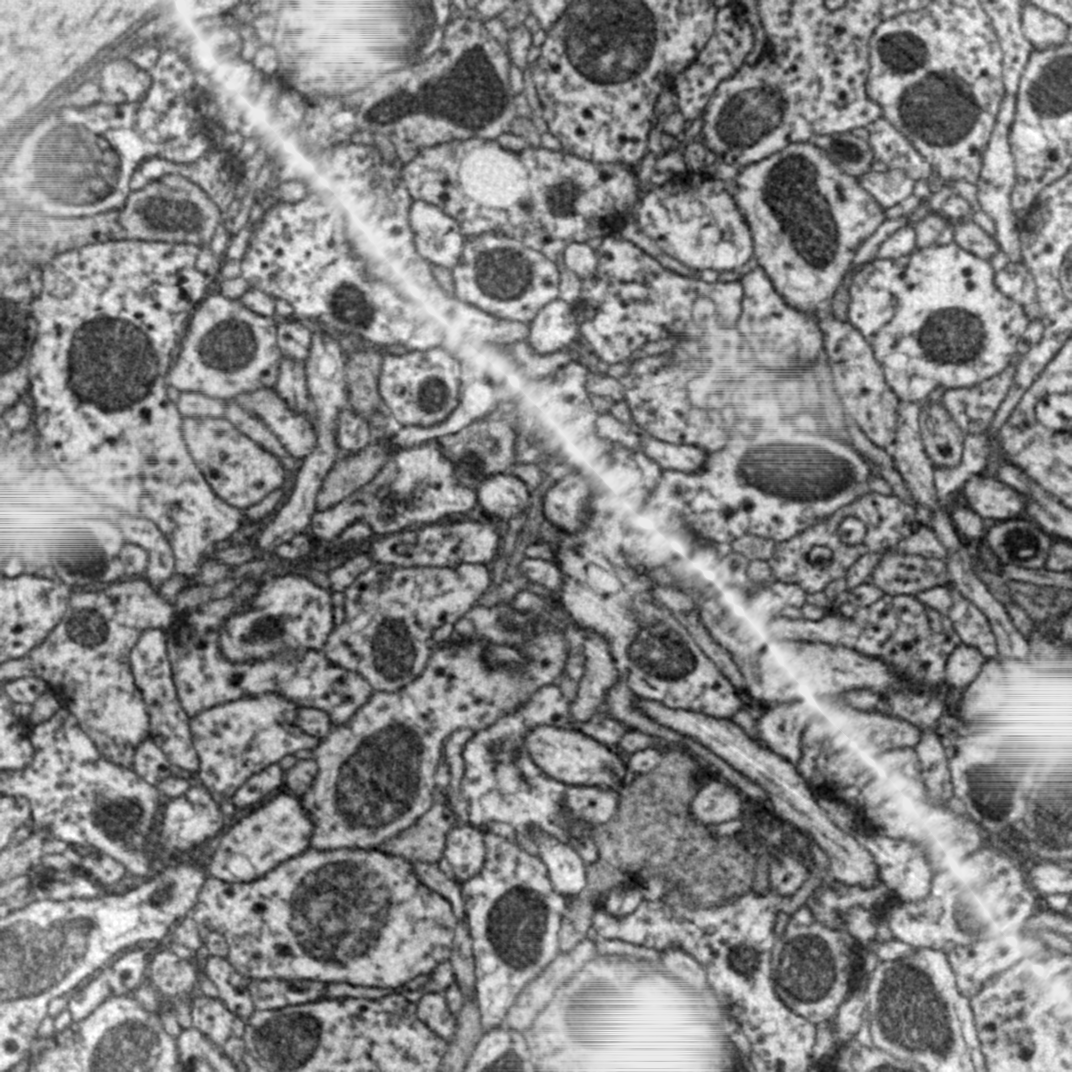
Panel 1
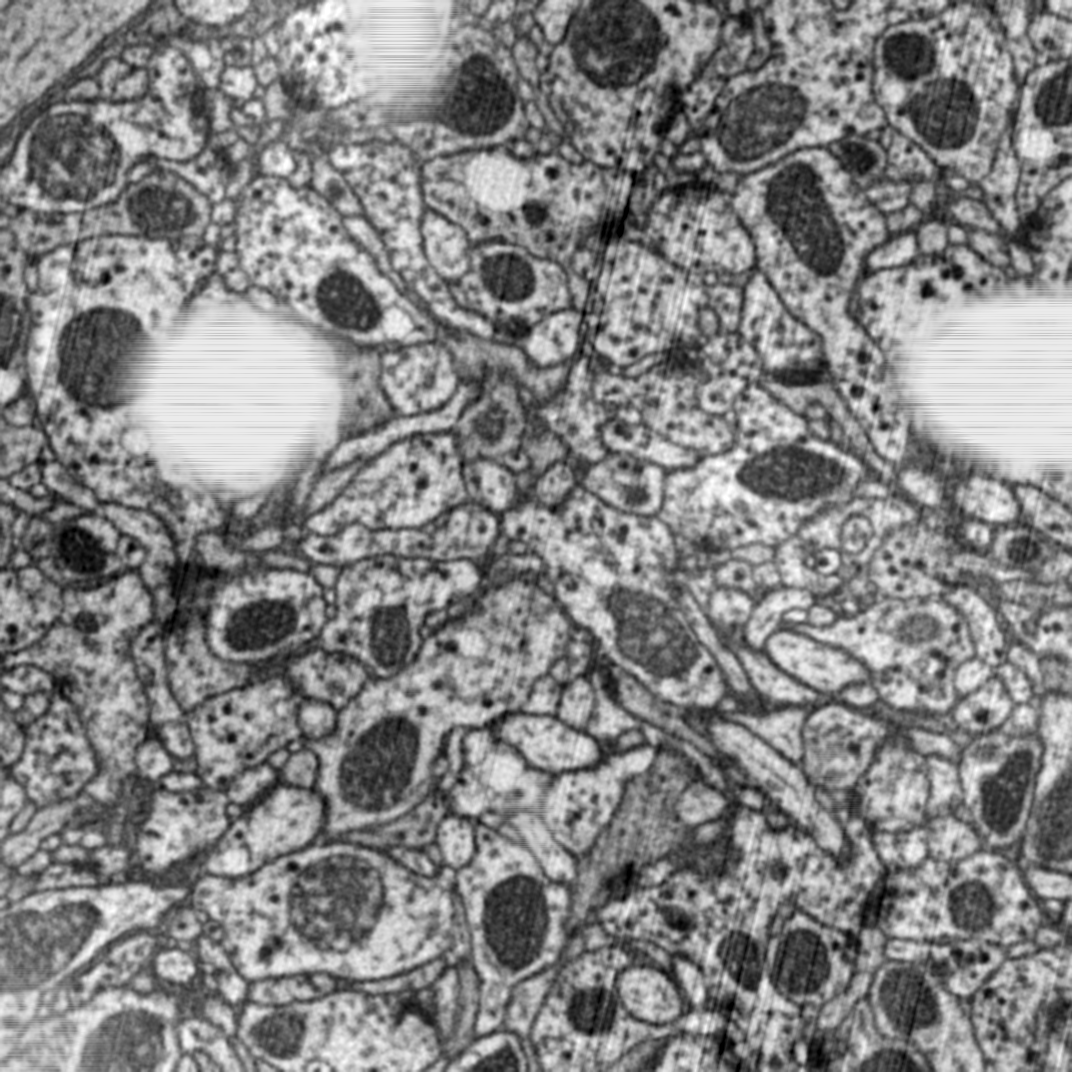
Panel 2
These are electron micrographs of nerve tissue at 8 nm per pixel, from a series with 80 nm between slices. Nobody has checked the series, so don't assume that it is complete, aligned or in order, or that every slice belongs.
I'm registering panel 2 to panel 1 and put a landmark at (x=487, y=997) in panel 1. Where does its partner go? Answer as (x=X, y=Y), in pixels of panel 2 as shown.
(x=482, y=991)

